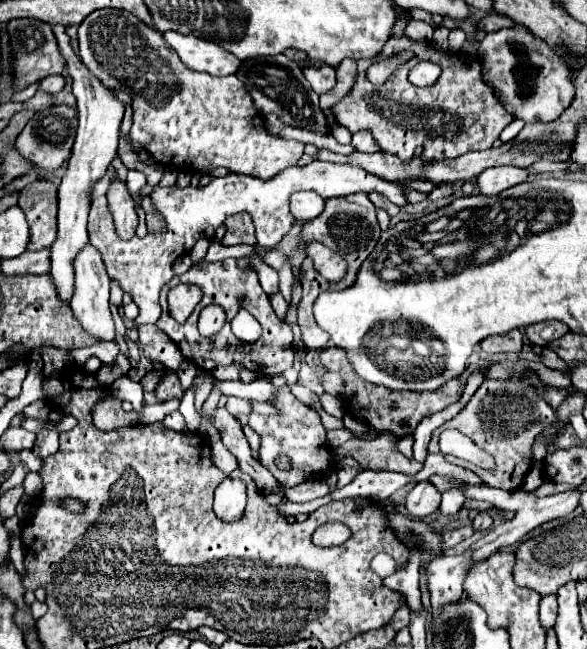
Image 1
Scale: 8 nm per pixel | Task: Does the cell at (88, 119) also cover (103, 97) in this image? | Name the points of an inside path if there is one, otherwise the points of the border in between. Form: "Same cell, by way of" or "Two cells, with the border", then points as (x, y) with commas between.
Same cell, by way of (100, 109)

